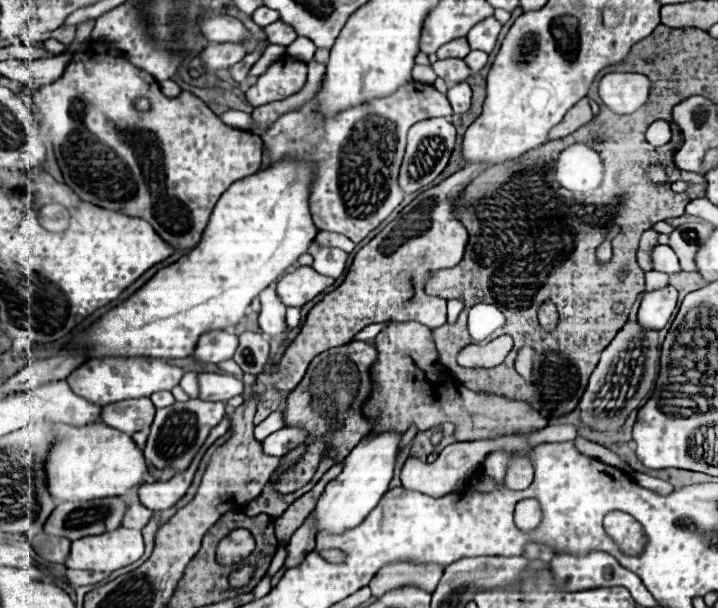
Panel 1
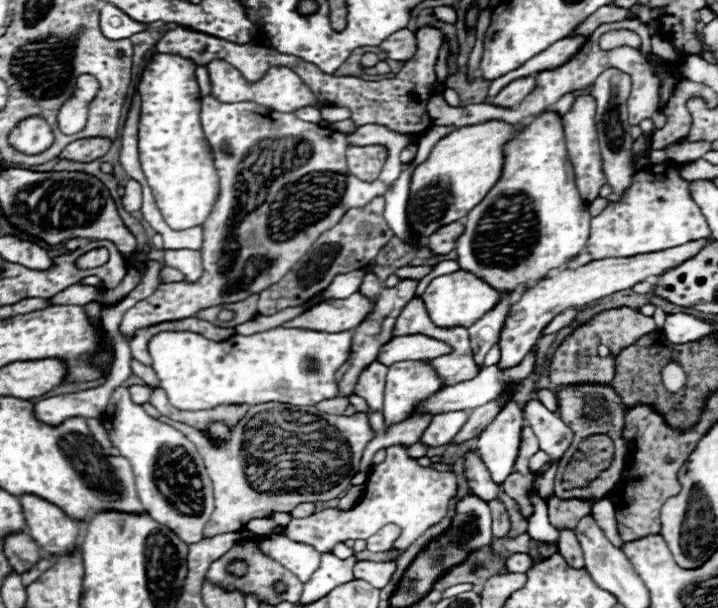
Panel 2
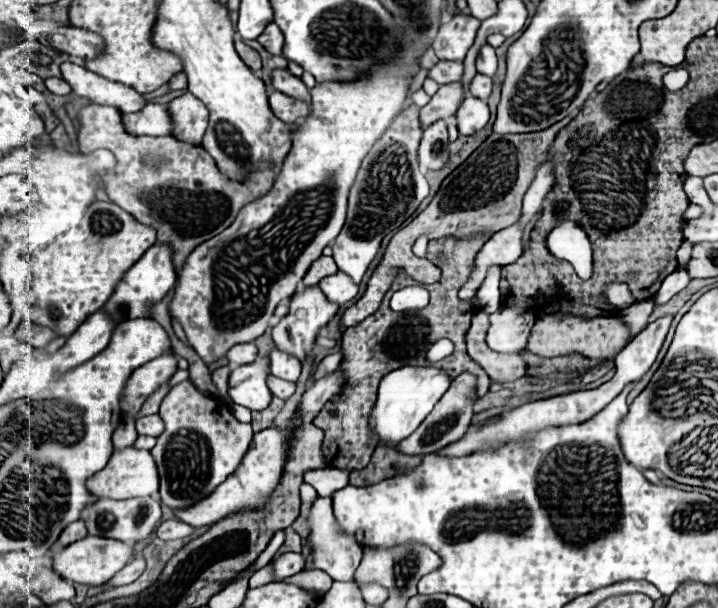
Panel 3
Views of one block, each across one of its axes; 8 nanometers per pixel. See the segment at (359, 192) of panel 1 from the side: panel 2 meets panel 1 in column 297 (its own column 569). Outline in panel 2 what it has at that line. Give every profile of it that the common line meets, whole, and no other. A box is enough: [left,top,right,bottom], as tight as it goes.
[562,96,606,202]

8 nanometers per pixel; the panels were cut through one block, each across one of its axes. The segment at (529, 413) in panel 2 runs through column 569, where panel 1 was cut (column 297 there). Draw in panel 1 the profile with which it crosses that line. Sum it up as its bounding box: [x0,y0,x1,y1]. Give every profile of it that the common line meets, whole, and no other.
[262,428,308,456]

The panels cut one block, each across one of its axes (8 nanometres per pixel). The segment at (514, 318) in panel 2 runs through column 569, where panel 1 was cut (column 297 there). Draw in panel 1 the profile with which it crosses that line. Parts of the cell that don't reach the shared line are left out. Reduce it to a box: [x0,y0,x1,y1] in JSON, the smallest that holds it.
[276,266,334,308]

